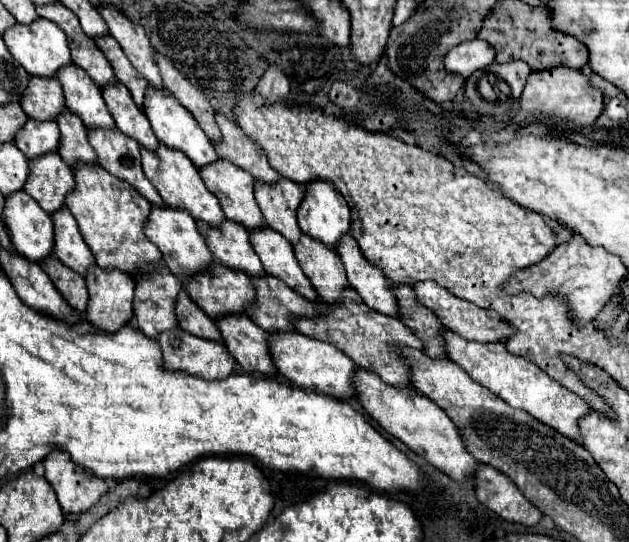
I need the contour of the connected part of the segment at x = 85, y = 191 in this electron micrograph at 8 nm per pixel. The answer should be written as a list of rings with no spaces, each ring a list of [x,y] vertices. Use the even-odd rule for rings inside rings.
[[[93,165],[93,169],[77,169],[75,183],[75,191],[69,193],[65,205],[77,219],[81,235],[101,269],[119,269],[135,277],[145,267],[161,265],[161,251],[145,235],[151,205],[129,183],[113,177],[99,165]]]

